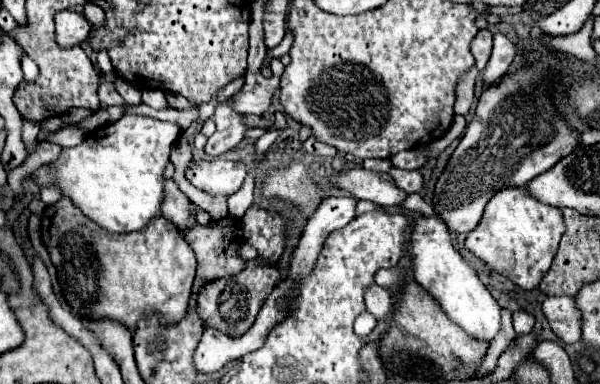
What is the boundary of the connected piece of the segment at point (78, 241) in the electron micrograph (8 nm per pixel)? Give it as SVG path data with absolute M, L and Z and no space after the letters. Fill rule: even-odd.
M62 195L42 213L42 241L56 267L62 297L82 321L110 319L134 333L144 317L172 325L186 315L196 257L168 219L158 217L142 231L112 235Z

